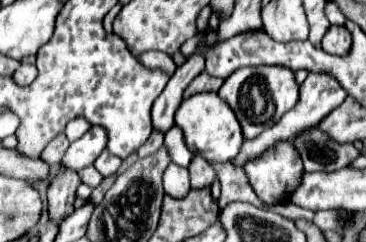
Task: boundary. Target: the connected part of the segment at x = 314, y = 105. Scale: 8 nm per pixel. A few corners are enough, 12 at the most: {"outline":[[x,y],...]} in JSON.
{"outline":[[310,73],[300,99],[274,127],[244,141],[244,167],[276,141],[318,125],[348,93],[334,77]]}

